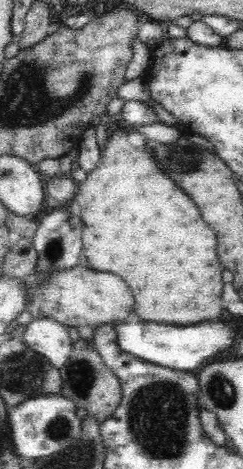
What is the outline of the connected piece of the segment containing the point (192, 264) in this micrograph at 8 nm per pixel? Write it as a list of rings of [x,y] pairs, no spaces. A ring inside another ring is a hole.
[[[117,128],[106,135],[97,168],[87,173],[83,183],[77,185],[74,200],[79,204],[84,225],[82,252],[91,268],[119,275],[129,285],[136,300],[136,320],[192,325],[220,319],[224,289],[221,272],[225,268],[217,256],[216,235],[203,220],[194,201],[159,168],[153,150],[147,144],[149,141],[145,140],[139,148],[129,143],[133,131],[136,130]]]

